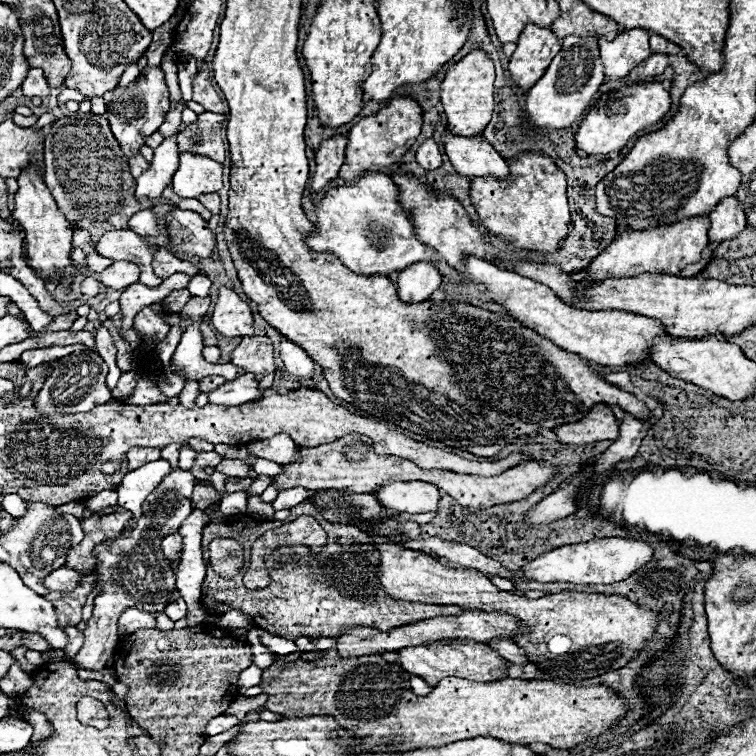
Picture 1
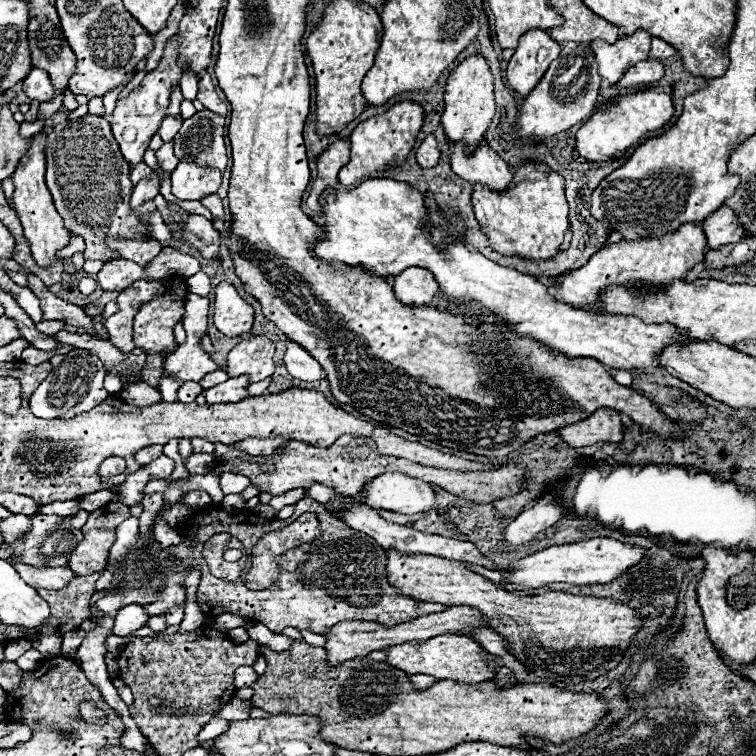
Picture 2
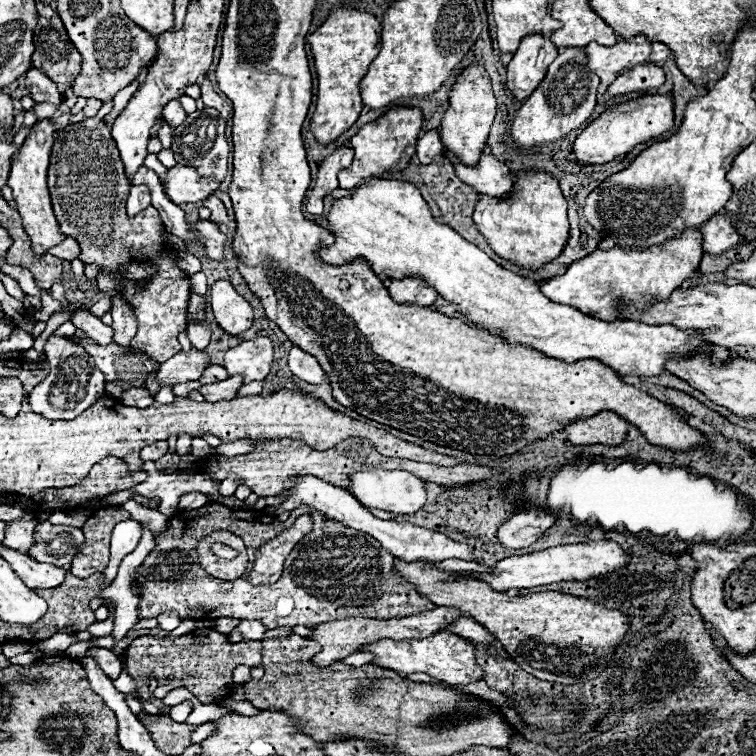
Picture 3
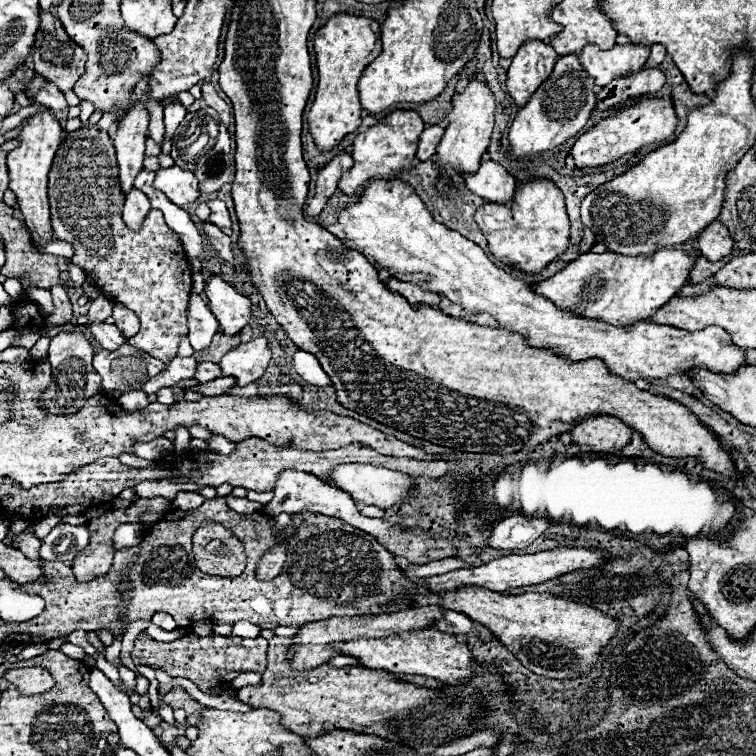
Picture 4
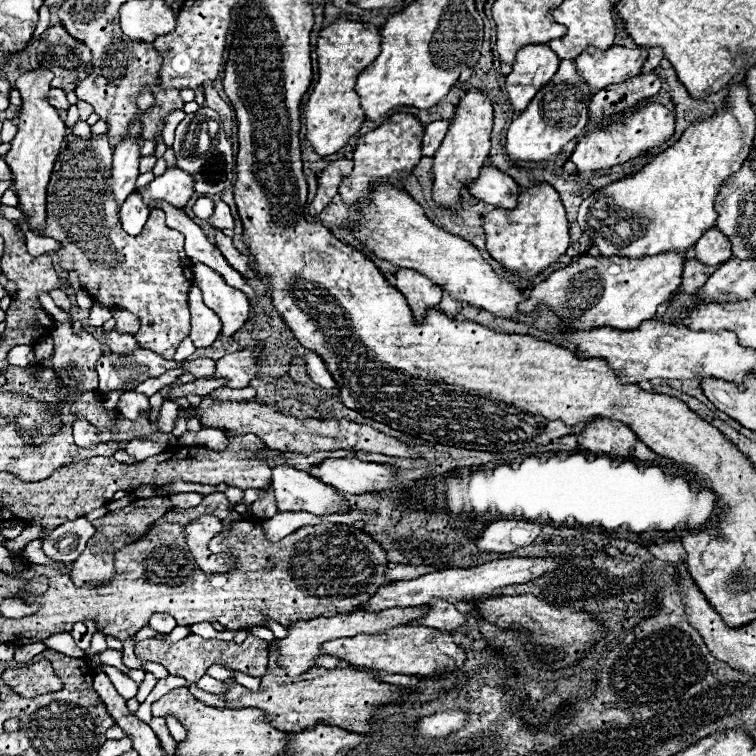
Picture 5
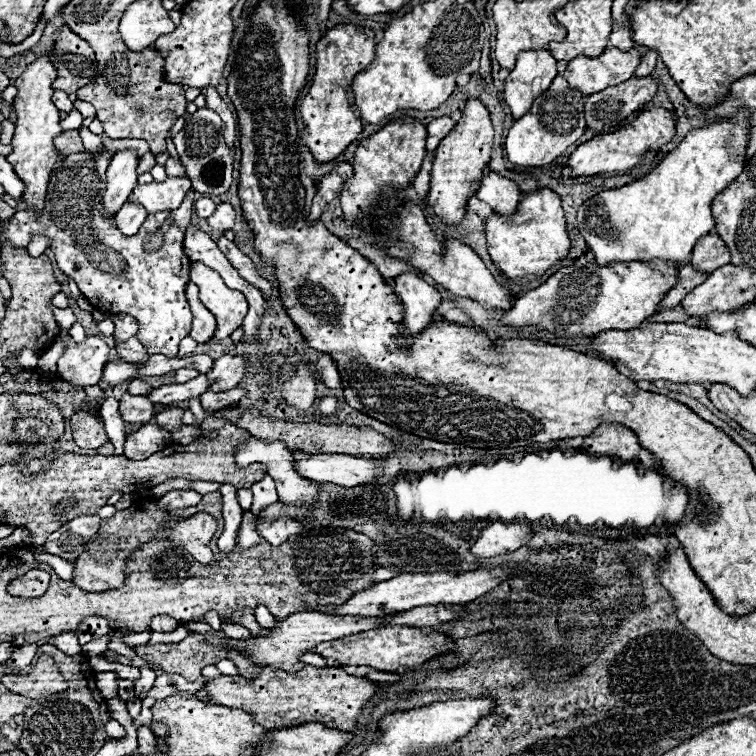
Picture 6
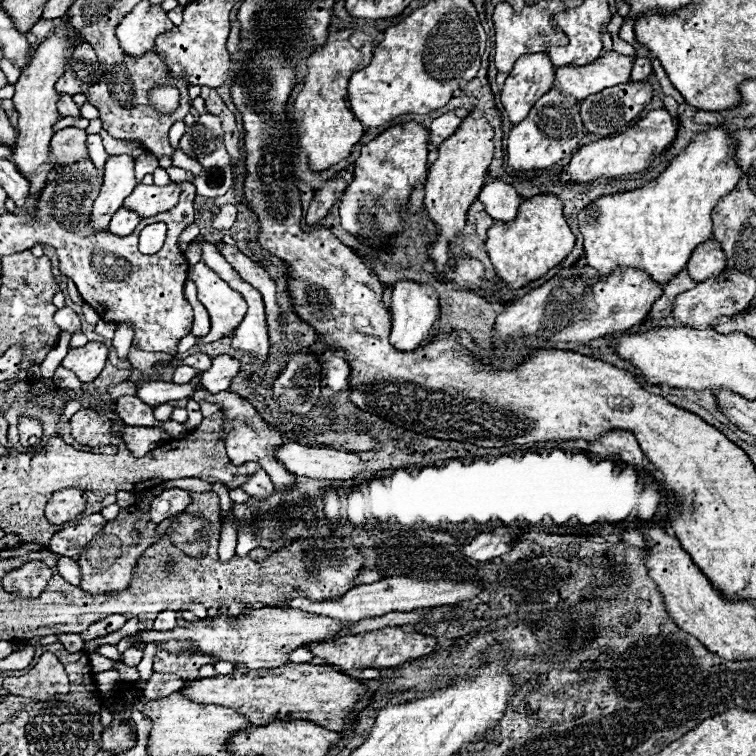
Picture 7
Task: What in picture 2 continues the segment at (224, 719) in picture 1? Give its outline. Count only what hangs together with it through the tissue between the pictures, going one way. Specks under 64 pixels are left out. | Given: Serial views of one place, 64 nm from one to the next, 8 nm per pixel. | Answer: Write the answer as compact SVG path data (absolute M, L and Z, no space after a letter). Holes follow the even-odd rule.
M212 718L212 720L200 730L198 740L200 740L200 742L206 742L206 740L212 740L212 738L220 736L222 732L228 730L228 724L230 724L230 722L224 720L224 718Z

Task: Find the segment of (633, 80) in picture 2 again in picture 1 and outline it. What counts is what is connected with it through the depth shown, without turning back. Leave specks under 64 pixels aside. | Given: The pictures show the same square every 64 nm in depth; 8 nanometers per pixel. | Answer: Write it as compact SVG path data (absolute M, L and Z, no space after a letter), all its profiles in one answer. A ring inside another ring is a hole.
M654 52L648 60L644 60L642 64L638 64L630 74L628 74L628 84L640 84L656 74L662 74L664 68L668 66L670 56L664 52Z

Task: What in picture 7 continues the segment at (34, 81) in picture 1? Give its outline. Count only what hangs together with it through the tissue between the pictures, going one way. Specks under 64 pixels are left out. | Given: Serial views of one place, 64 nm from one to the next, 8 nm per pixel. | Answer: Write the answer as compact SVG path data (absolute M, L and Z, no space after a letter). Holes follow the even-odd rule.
M60 92L58 96L60 96L58 98L58 112L60 112L60 116L78 116L80 114L78 106L72 102L72 96L68 96L64 92Z

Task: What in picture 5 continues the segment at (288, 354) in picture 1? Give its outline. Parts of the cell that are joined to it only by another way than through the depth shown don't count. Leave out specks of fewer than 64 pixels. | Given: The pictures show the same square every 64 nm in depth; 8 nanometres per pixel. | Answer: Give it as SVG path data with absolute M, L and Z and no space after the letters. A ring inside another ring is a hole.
M306 352L302 356L304 360L304 366L306 366L306 374L310 376L310 380L322 388L334 388L336 382L332 378L332 374L326 370L324 362L320 360L320 356L316 356L314 352Z

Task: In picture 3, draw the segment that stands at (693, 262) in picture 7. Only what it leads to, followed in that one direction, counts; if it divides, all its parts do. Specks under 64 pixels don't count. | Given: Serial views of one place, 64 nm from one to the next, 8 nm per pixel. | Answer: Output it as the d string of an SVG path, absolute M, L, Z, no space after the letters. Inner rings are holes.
M726 214L712 216L712 220L704 222L700 232L704 236L704 252L708 254L722 254L740 242L736 228L732 228Z

